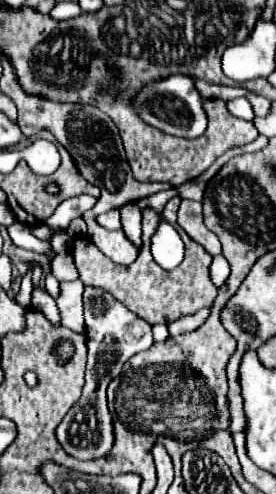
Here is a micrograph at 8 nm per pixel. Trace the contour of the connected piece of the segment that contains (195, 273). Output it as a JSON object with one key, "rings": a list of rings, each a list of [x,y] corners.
{"rings":[[[173,197],[165,203],[163,211],[157,213],[147,207],[142,211],[142,246],[139,257],[131,265],[119,265],[113,263],[109,257],[105,257],[89,239],[75,239],[71,253],[75,257],[75,265],[80,274],[80,280],[86,286],[100,288],[111,293],[117,301],[121,301],[127,309],[137,313],[141,319],[145,319],[150,325],[173,323],[185,315],[193,315],[203,307],[211,307],[215,301],[217,287],[213,285],[209,274],[211,255],[195,243],[182,229],[181,239],[185,245],[183,264],[176,269],[167,271],[162,269],[151,255],[151,237],[159,227],[159,219],[171,223],[175,231],[179,233],[181,227],[177,225],[177,211],[181,199]]]}

